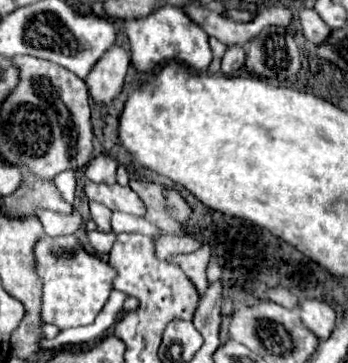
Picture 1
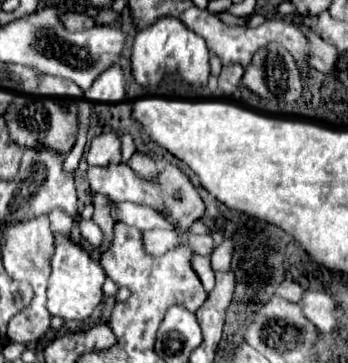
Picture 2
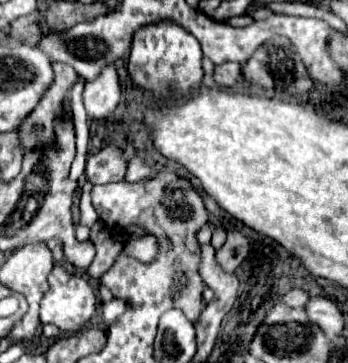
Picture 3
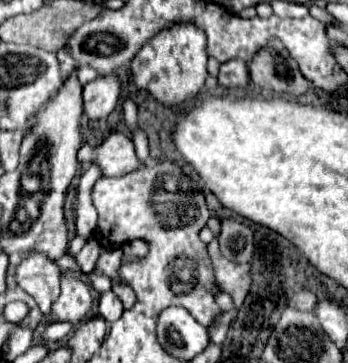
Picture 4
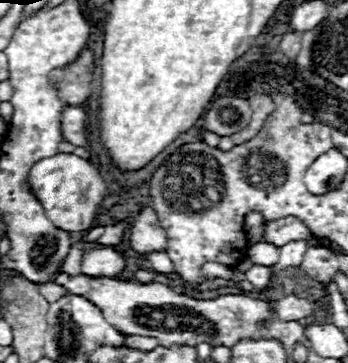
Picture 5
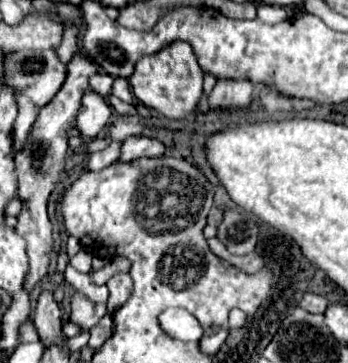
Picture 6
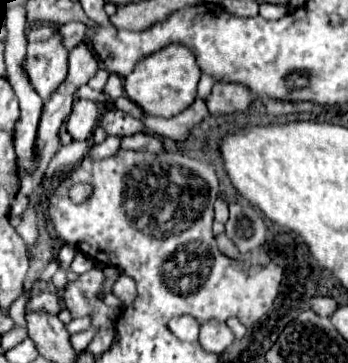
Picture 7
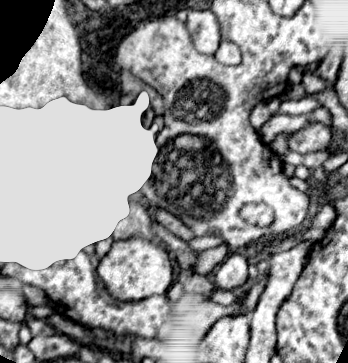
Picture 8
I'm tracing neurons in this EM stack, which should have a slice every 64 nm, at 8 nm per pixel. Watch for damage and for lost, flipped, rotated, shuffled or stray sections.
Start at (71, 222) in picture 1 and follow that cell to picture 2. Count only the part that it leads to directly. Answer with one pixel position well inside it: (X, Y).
(59, 223)

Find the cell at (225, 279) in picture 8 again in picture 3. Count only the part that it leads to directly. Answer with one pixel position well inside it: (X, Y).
(100, 99)

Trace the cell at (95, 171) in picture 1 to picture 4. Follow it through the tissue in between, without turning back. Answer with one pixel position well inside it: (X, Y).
(118, 157)

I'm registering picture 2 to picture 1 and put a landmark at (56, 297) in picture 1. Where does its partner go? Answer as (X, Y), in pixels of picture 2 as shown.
(57, 286)

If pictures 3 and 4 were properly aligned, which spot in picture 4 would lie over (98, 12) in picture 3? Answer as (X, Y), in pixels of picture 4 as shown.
(103, 10)

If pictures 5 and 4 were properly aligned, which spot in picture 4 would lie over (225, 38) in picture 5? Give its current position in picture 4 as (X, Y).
(314, 229)

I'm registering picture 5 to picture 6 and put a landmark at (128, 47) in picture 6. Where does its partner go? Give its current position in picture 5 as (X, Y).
(38, 230)

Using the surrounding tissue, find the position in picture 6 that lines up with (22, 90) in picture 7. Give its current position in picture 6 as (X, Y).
(20, 93)

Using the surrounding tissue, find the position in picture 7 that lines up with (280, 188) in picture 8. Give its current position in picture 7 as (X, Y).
(74, 229)

